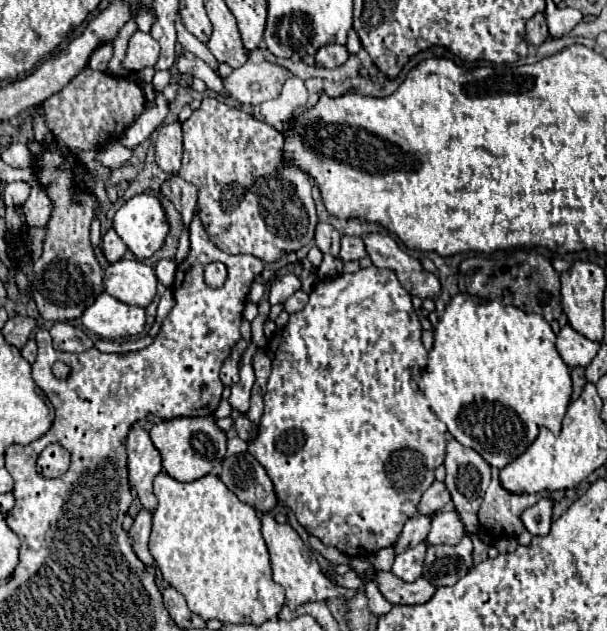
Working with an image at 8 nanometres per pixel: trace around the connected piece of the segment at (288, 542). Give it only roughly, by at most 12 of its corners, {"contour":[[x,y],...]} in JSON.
{"contour":[[264,513],[262,535],[286,605],[348,599],[288,523]]}

